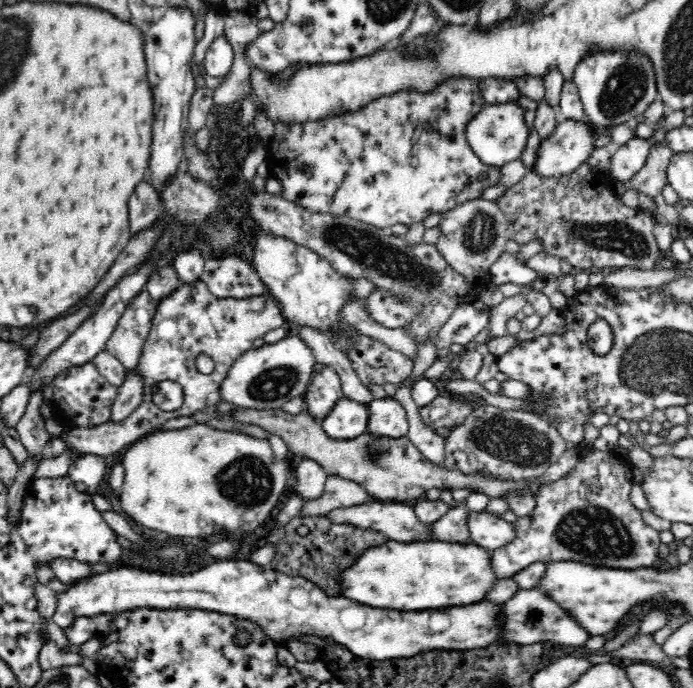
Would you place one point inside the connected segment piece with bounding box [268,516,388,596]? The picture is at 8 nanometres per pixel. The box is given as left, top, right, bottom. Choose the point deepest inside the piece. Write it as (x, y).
(312, 548)

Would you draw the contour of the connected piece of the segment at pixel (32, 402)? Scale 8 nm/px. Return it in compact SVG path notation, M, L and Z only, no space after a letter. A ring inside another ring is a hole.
M33 390L25 414L15 426L22 446L35 464L45 459L44 450L51 440L50 434L46 431L45 421L39 414L39 407L43 403L43 391Z

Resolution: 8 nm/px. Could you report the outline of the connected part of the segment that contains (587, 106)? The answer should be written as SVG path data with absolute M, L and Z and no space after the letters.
M598 47L588 51L578 61L572 82L578 87L587 120L606 127L635 121L659 98L654 64L646 53L636 49Z

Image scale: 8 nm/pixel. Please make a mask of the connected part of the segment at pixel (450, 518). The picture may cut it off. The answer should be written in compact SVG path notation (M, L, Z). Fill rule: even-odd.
M450 507L438 520L425 523L427 538L430 541L468 544L469 530L465 521L467 512L467 507Z

